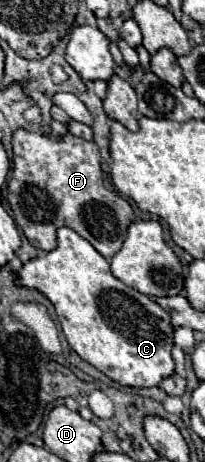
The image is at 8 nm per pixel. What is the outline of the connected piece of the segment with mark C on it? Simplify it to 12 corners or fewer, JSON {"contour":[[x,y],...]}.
{"contour":[[74,230],[16,282],[120,386],[174,374],[170,314]]}

